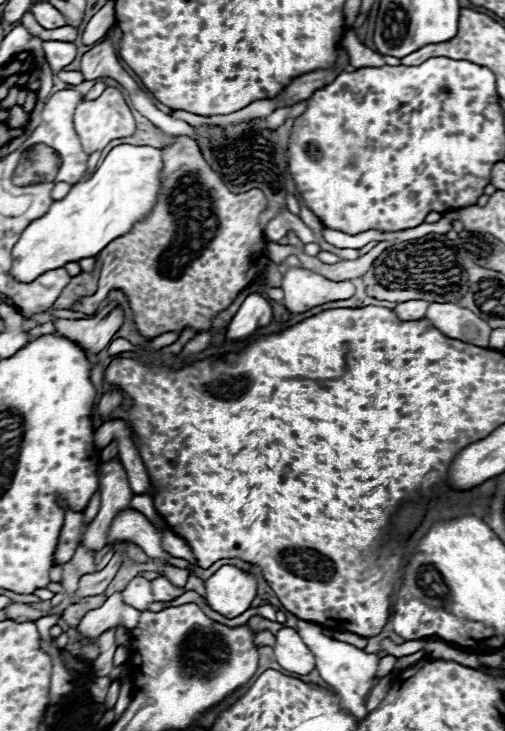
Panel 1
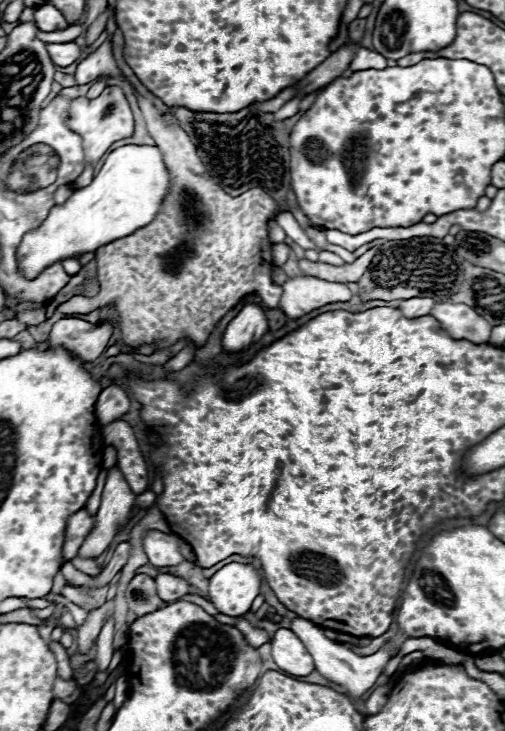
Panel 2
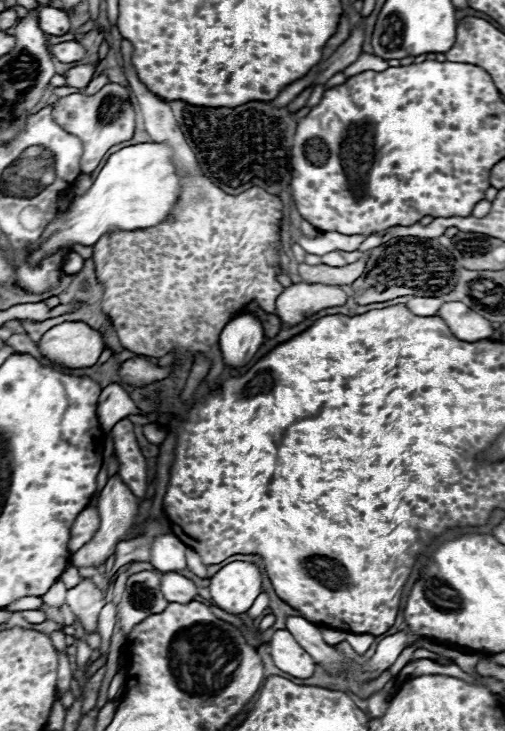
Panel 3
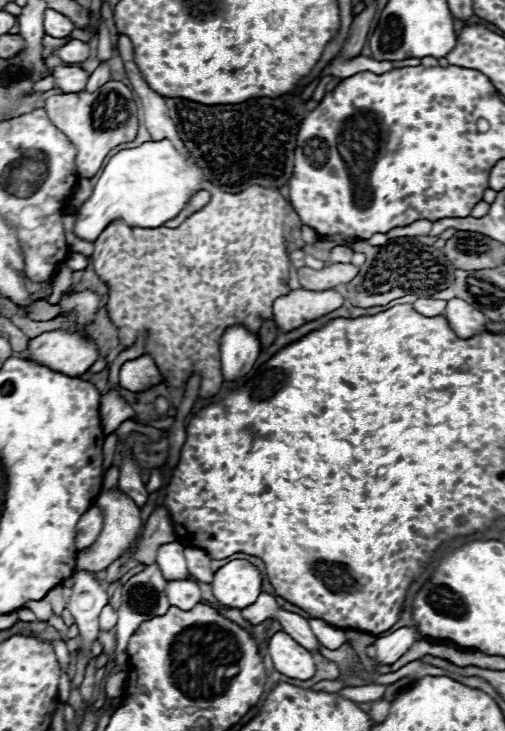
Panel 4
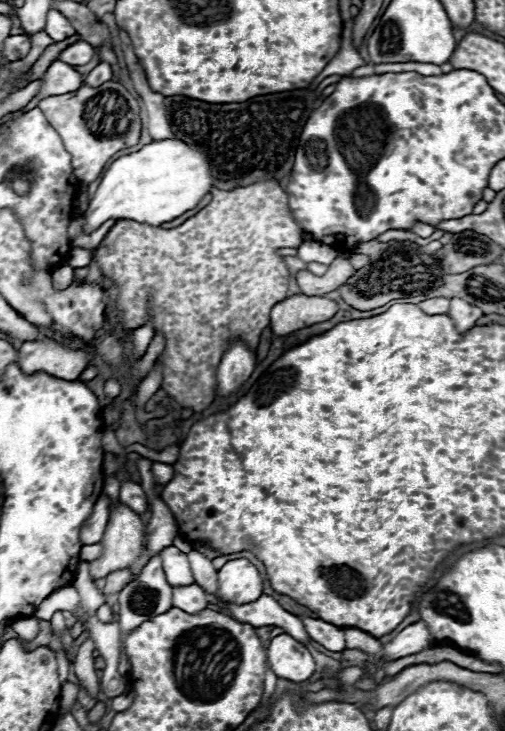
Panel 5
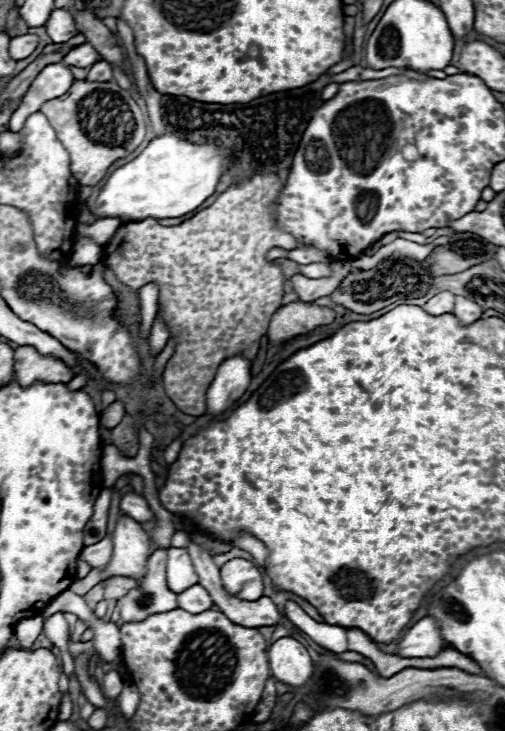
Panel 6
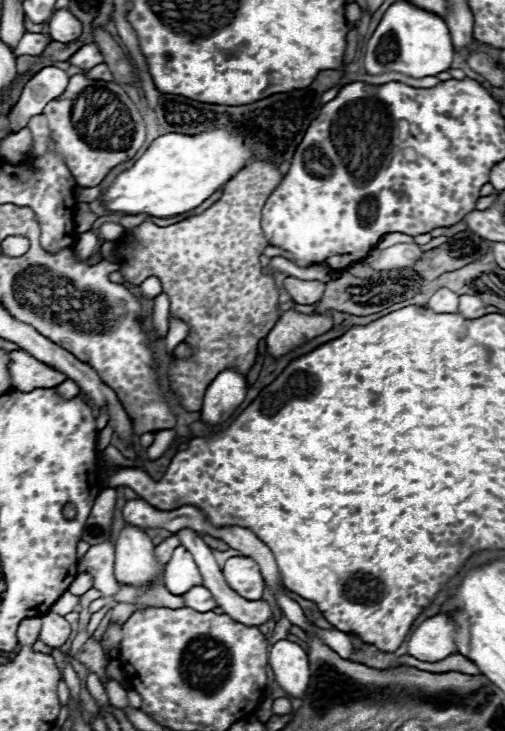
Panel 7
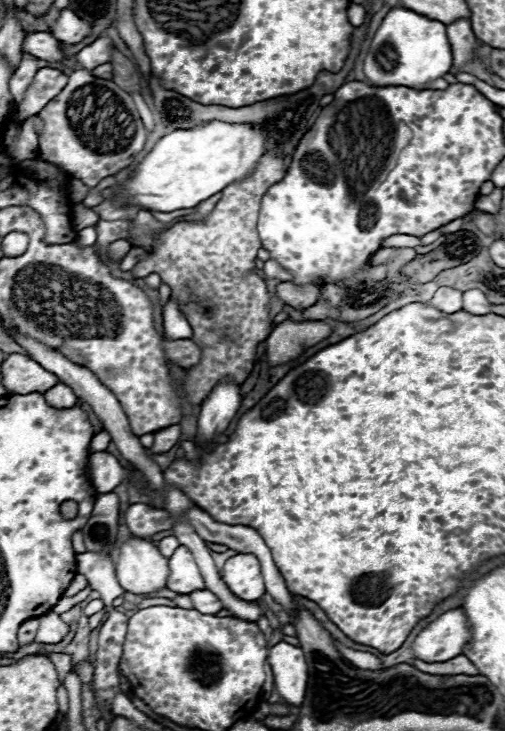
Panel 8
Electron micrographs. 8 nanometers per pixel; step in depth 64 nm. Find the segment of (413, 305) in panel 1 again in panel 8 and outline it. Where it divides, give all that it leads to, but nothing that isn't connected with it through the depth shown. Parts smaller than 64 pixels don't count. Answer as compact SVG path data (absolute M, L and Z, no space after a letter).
M442 286L442 288L436 290L436 294L430 300L430 304L436 306L438 310L446 312L446 314L454 314L454 312L462 310L462 292Z

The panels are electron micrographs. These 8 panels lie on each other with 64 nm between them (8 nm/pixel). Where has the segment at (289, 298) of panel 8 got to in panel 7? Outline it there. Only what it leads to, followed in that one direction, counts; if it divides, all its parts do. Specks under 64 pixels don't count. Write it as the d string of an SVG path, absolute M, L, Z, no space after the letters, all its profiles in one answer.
M286 278L284 280L284 290L290 294L290 298L296 304L314 304L322 298L326 288L326 282L318 280L298 280L298 278Z

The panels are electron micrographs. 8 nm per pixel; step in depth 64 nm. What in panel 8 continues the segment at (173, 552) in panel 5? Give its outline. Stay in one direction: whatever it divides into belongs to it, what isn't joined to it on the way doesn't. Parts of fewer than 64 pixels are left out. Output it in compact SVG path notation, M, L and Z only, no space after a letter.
M180 546L172 558L170 558L170 578L168 588L178 594L190 594L194 590L204 590L204 580L198 570L198 564L194 560L194 554L186 550L186 546Z

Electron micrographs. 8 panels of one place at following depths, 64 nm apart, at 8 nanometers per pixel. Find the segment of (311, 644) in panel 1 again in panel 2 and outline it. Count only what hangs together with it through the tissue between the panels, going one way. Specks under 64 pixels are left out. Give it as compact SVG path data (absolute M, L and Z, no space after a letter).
M294 618L292 624L290 624L290 630L302 640L302 644L306 646L306 650L312 654L314 664L316 664L316 670L318 670L324 678L328 678L330 682L344 686L344 688L346 688L346 696L356 698L356 700L358 700L368 688L374 686L374 682L378 680L378 676L380 676L380 672L384 670L386 662L398 654L398 646L394 644L394 640L386 640L384 646L382 646L378 652L374 652L372 656L358 656L358 654L354 654L352 650L348 650L344 644L328 640L328 638L324 636L324 630L322 630L318 624L308 622L308 620L304 620L304 618Z

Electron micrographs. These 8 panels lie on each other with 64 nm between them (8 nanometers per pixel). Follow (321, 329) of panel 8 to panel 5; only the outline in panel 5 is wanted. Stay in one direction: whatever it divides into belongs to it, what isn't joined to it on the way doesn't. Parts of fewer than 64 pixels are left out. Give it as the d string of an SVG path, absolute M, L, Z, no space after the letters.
M296 294L292 298L286 298L278 302L272 308L270 316L270 328L274 336L286 336L290 332L308 328L318 322L330 320L338 312L338 306L334 300L328 300L326 296L304 296Z

